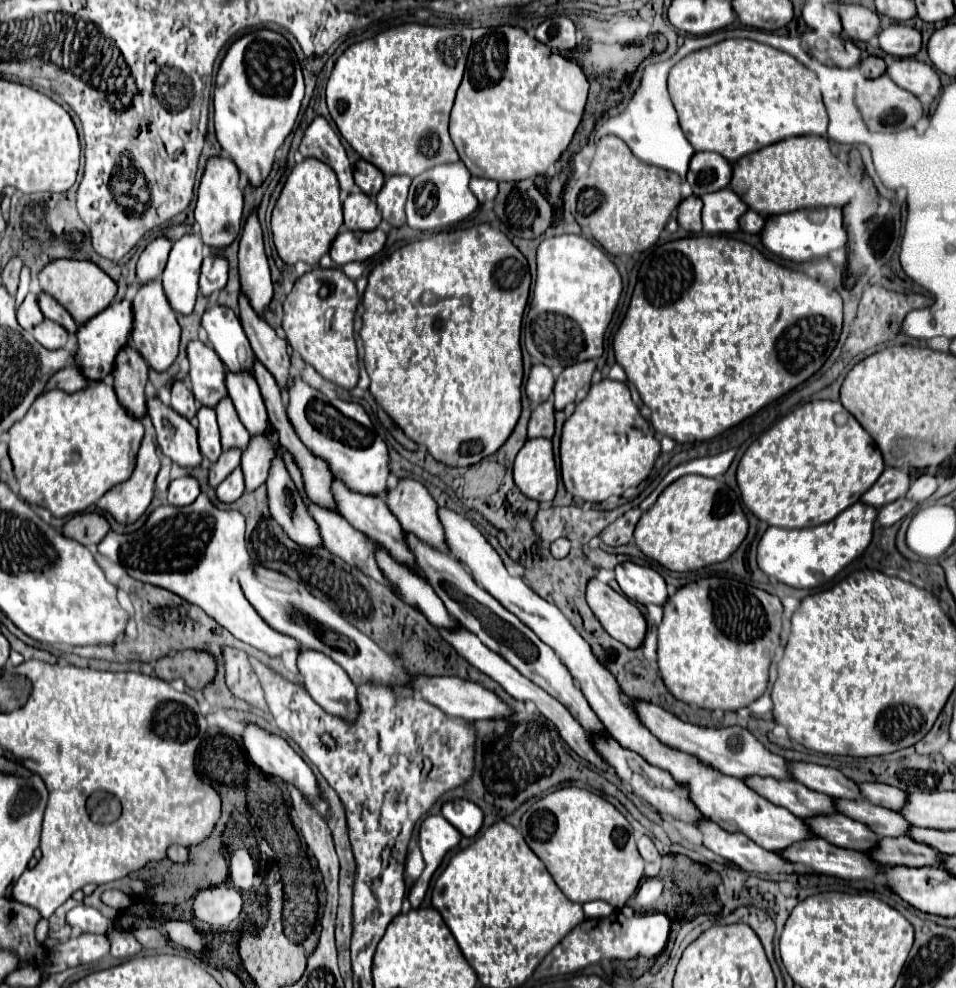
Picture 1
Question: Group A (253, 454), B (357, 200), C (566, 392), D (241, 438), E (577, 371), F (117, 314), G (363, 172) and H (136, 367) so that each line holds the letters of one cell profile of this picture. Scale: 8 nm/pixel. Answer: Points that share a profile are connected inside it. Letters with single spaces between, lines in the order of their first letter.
A
B
C E
D
F
G
H

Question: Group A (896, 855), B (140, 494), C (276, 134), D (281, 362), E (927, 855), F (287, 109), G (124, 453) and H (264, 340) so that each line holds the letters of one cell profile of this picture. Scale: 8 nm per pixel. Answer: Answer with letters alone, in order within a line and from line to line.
A E
B
C F
D H
G

